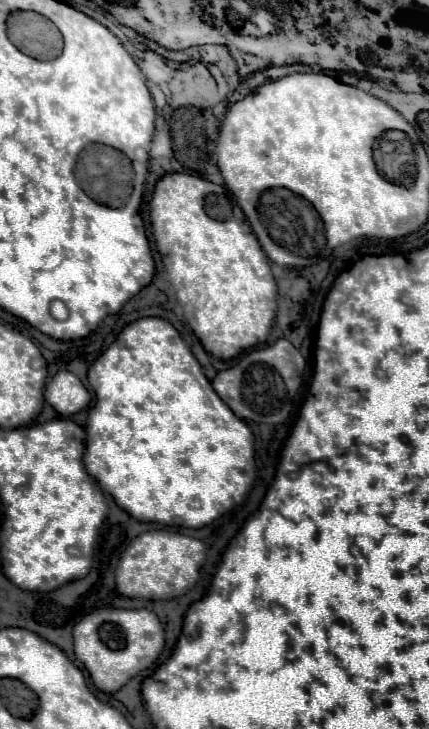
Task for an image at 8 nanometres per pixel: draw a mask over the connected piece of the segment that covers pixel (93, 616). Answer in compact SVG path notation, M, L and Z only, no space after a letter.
M97 608L83 616L73 628L75 656L91 674L93 684L101 692L117 692L137 672L149 668L163 650L165 632L155 612L147 608L125 610L125 608Z

